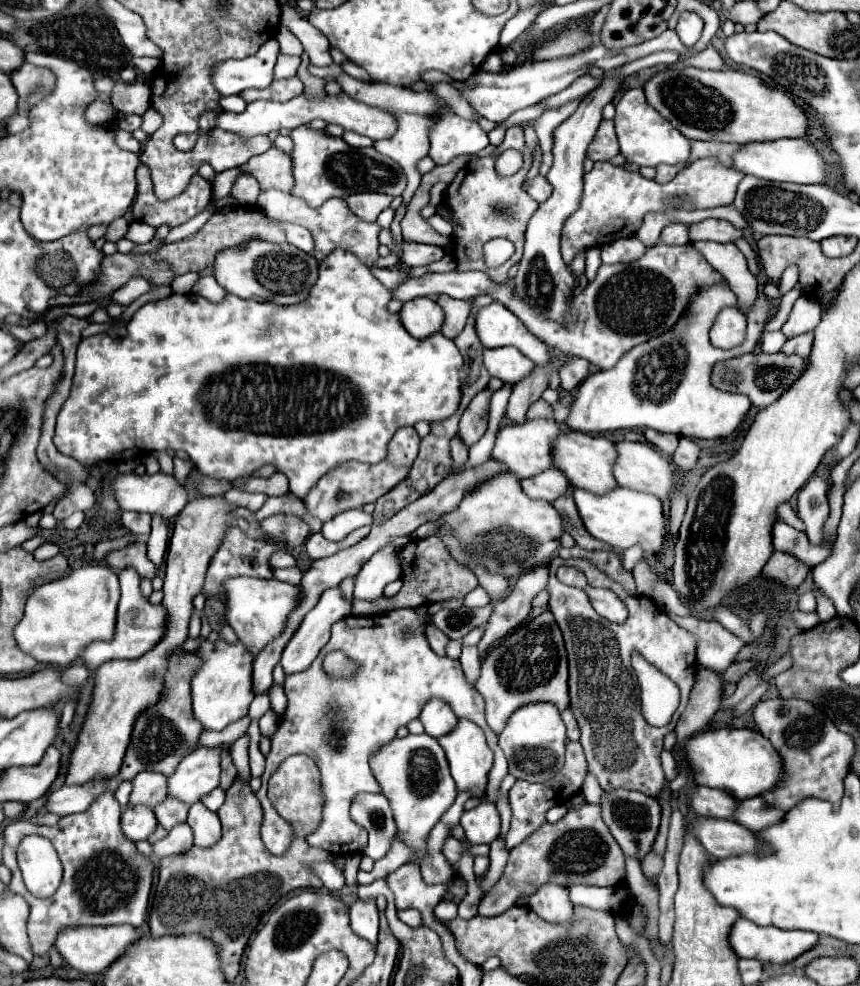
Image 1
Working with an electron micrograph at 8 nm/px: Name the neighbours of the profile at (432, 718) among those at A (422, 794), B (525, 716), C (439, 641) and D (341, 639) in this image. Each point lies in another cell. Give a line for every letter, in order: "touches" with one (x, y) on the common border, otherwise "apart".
A: touches (431, 735)
B: apart
C: apart
D: touches (440, 699)

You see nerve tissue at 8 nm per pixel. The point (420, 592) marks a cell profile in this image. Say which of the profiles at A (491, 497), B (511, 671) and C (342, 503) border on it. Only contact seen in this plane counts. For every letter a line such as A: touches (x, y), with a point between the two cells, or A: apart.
A: touches (446, 547)
B: apart
C: apart

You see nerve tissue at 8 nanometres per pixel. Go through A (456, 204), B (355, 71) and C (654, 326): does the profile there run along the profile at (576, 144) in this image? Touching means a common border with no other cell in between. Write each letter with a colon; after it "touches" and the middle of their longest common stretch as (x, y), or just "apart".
A: touches (525, 238)
B: apart
C: touches (537, 313)

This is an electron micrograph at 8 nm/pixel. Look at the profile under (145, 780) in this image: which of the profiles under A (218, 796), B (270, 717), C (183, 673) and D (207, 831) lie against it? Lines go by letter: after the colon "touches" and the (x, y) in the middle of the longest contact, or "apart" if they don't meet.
A: apart
B: apart
C: touches (150, 771)
D: apart

